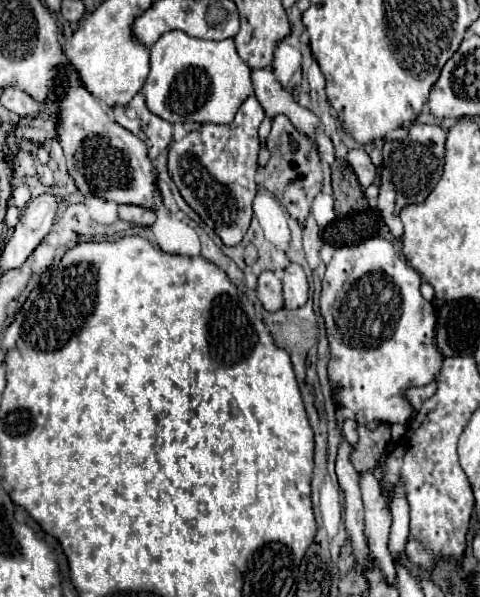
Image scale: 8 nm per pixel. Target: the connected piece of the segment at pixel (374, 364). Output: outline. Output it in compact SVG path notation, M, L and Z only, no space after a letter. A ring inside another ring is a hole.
M372 237L354 247L336 249L332 261L326 267L320 293L320 311L326 321L326 335L330 343L328 379L334 401L342 405L350 415L366 425L370 421L382 423L408 423L412 417L410 405L402 401L402 393L408 387L422 387L436 381L444 355L436 345L436 311L420 293L420 275L396 255L390 241Z

